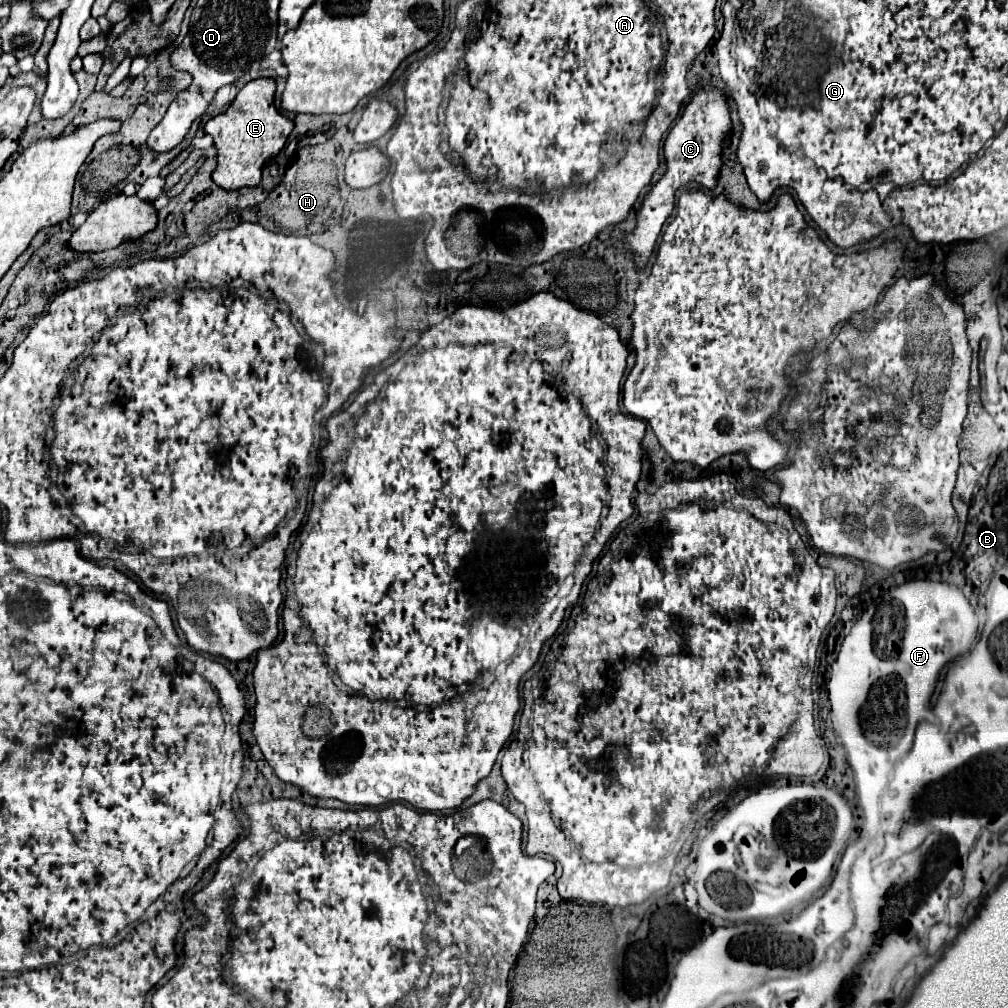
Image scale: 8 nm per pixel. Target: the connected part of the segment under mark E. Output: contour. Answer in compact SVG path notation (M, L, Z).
M273 78L251 80L223 114L211 118L205 124L205 132L213 136L215 148L219 150L213 182L225 190L257 186L261 182L265 162L281 152L291 130L293 122L287 116L279 114L279 110L275 108L275 80Z

